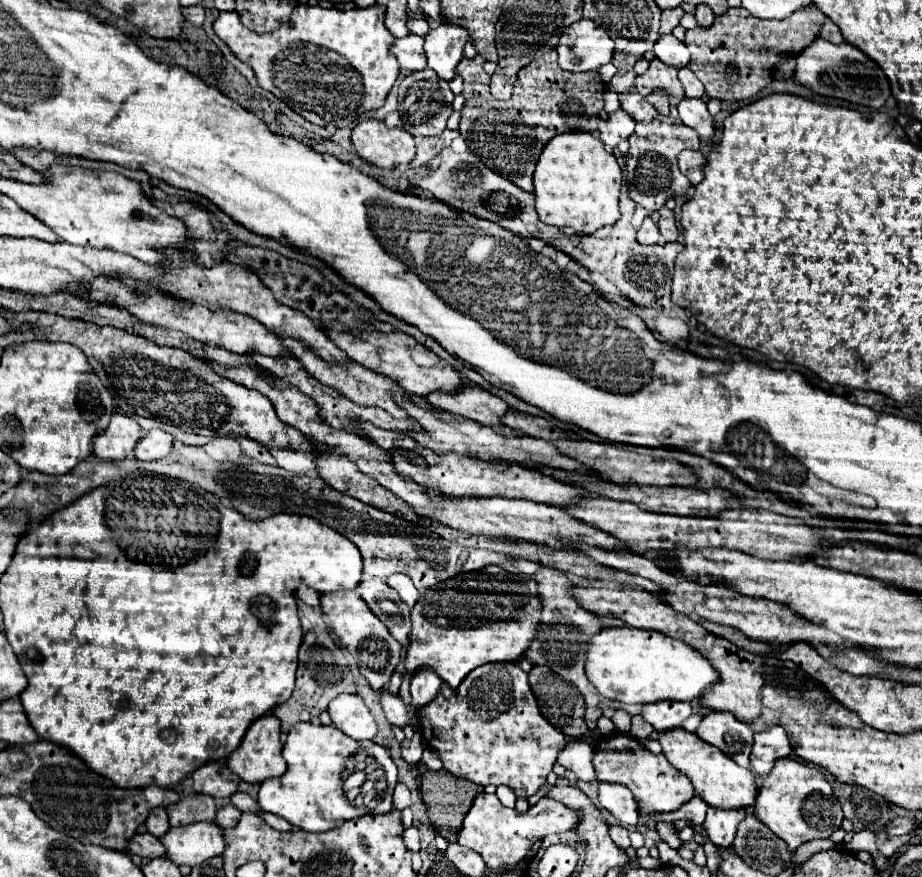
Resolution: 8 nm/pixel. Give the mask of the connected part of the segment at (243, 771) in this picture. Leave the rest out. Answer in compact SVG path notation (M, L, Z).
M272 713L256 719L248 733L244 735L244 741L240 747L228 757L228 769L236 773L246 783L262 783L270 777L280 777L286 771L286 761L282 759L282 741L280 741L280 721Z

